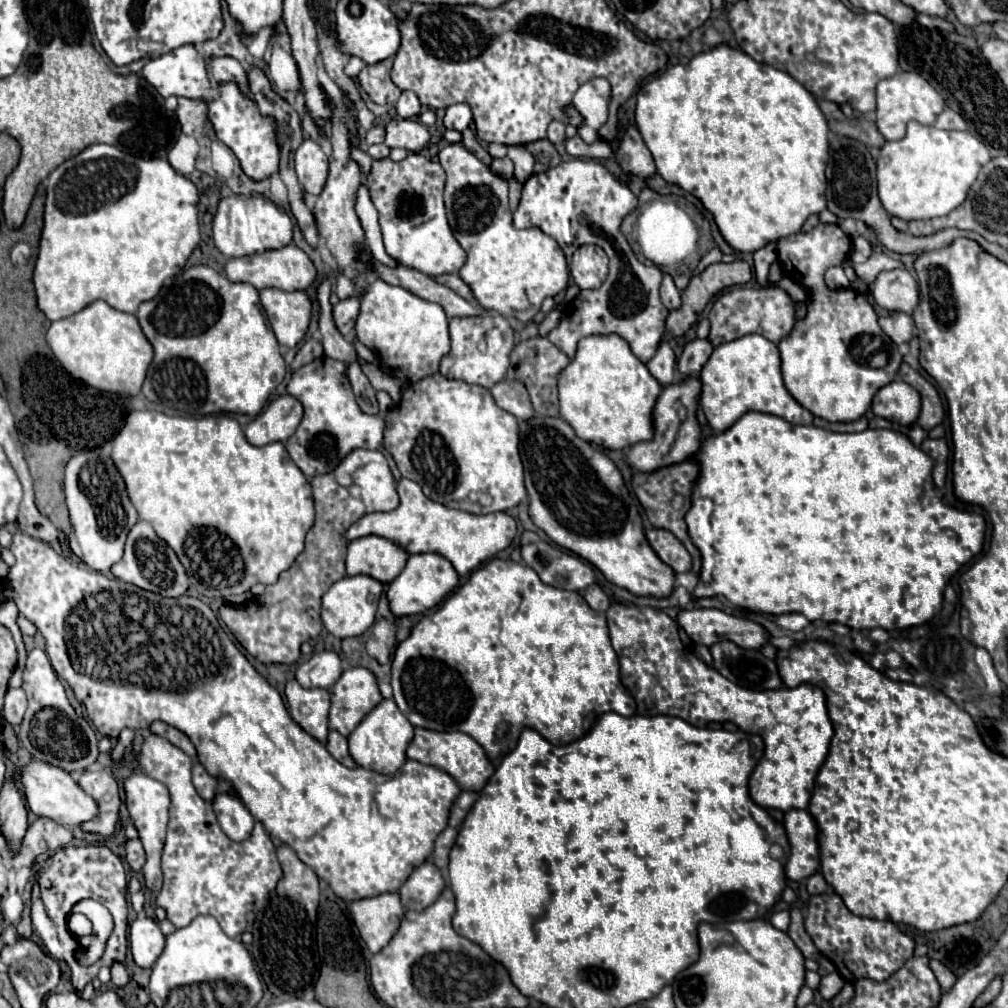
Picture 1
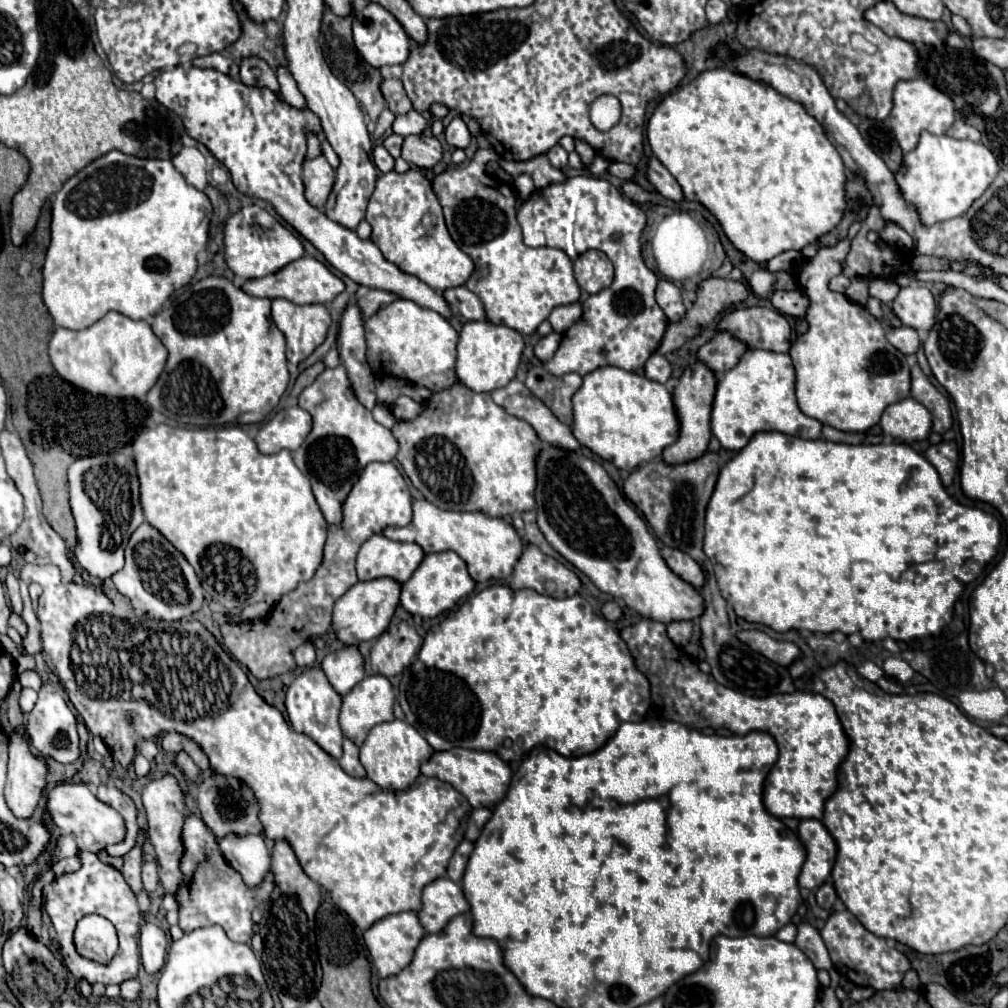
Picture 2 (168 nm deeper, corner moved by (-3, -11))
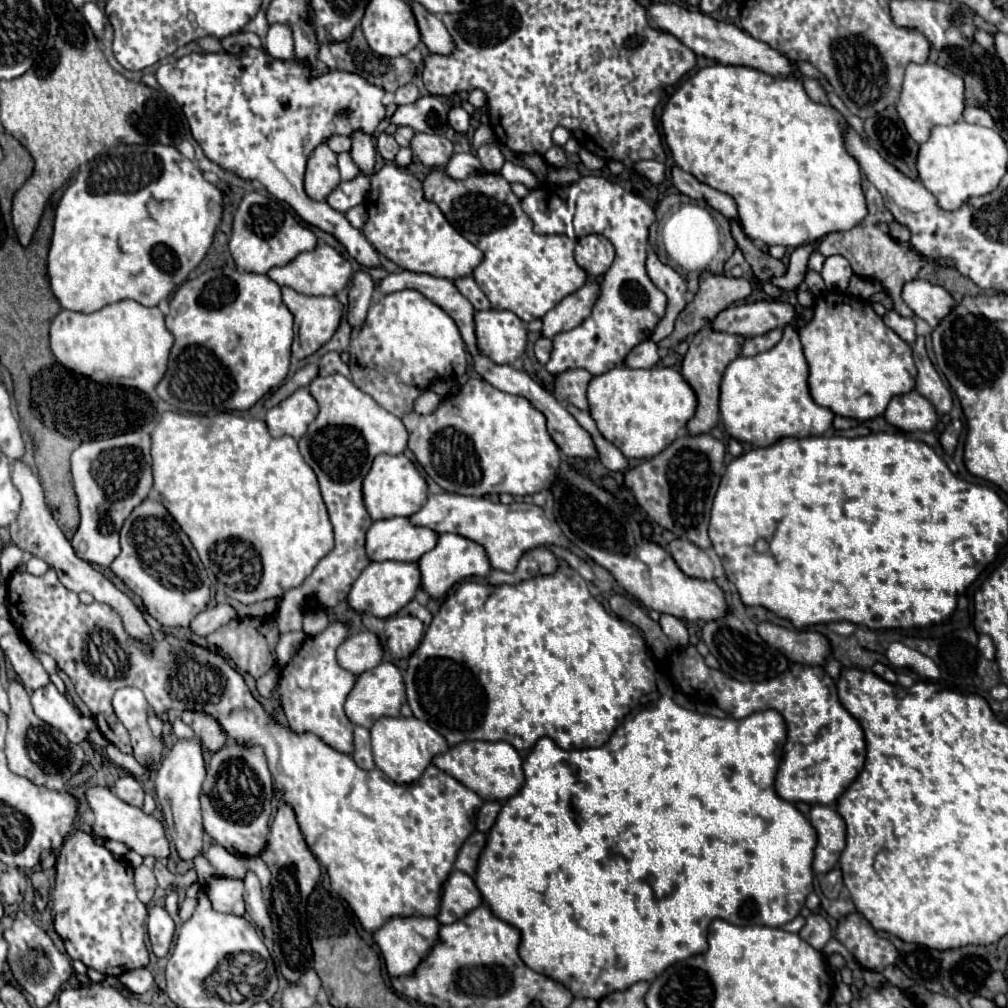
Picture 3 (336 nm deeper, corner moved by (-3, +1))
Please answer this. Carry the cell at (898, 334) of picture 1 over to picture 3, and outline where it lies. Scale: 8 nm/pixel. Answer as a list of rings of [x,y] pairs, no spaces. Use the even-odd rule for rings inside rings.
[[[888,311],[884,315],[884,323],[906,343],[914,343],[916,339],[916,331],[914,331],[914,319],[910,317],[902,317],[896,311]]]

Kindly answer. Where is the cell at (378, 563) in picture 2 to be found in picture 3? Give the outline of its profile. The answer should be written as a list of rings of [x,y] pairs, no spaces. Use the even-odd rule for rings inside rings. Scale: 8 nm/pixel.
[[[406,517],[374,521],[366,531],[368,561],[416,563],[438,541],[432,529],[408,525]]]

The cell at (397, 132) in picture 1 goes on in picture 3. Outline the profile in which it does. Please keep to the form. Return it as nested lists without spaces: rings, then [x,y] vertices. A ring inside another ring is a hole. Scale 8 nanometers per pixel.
[[[416,133],[410,143],[412,153],[428,167],[444,167],[452,157],[452,143],[444,135]]]

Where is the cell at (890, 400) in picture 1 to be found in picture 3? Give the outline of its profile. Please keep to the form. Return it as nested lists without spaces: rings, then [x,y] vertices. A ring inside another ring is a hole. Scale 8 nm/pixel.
[[[910,391],[892,397],[884,411],[884,419],[902,431],[932,431],[938,417],[928,399]]]

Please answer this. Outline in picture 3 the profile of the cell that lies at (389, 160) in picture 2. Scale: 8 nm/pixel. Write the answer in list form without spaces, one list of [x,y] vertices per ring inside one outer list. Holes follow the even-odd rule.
[[[380,133],[378,139],[376,139],[376,149],[378,149],[378,153],[382,155],[384,161],[394,161],[394,157],[396,157],[400,145],[394,141],[392,135],[388,135],[388,133]]]

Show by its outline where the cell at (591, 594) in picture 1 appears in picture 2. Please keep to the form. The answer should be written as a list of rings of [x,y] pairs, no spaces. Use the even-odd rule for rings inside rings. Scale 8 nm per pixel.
[[[610,601],[610,603],[604,603],[602,607],[602,615],[608,619],[608,621],[618,621],[622,617],[622,607],[616,603],[616,601]]]

